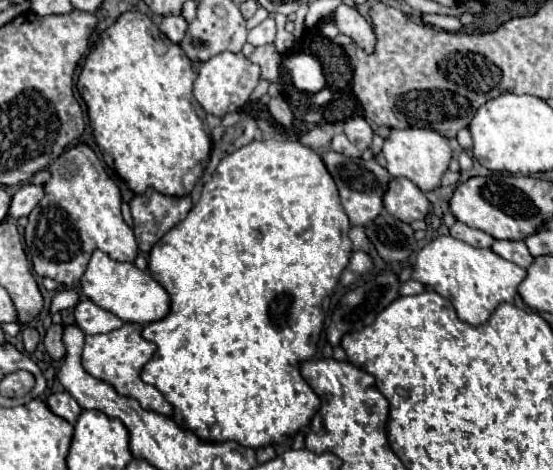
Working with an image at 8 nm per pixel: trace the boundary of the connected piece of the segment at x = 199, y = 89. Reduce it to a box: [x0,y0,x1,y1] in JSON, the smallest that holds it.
[192,51,260,117]

